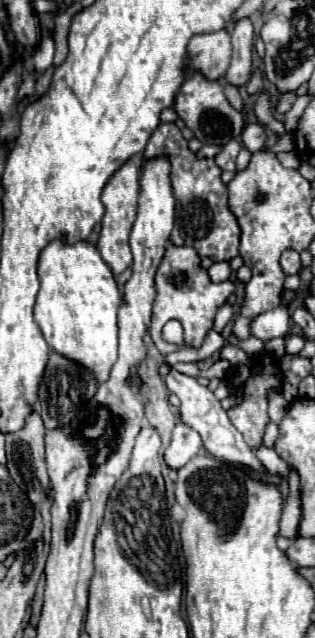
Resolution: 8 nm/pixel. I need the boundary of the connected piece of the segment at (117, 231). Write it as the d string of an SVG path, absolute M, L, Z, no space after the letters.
M130 159L126 165L122 165L122 169L118 169L118 173L114 173L114 177L106 183L106 187L102 191L102 203L106 207L106 213L102 219L102 231L100 231L100 239L98 239L96 247L98 247L104 263L112 269L114 277L118 277L124 269L128 269L132 265L128 237L130 237L130 229L136 221L138 193L140 193L140 163L134 159Z

